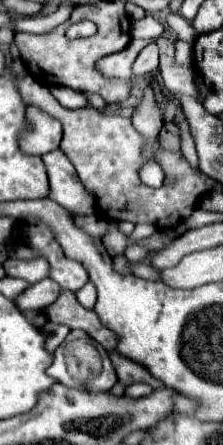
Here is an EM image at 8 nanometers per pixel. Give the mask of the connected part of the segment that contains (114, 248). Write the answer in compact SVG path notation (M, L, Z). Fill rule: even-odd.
M109 221L109 225L111 225L111 229L109 229L109 233L103 237L103 245L107 247L107 251L109 251L111 255L123 253L125 247L129 247L129 239L117 229L117 223L115 223L115 221Z

